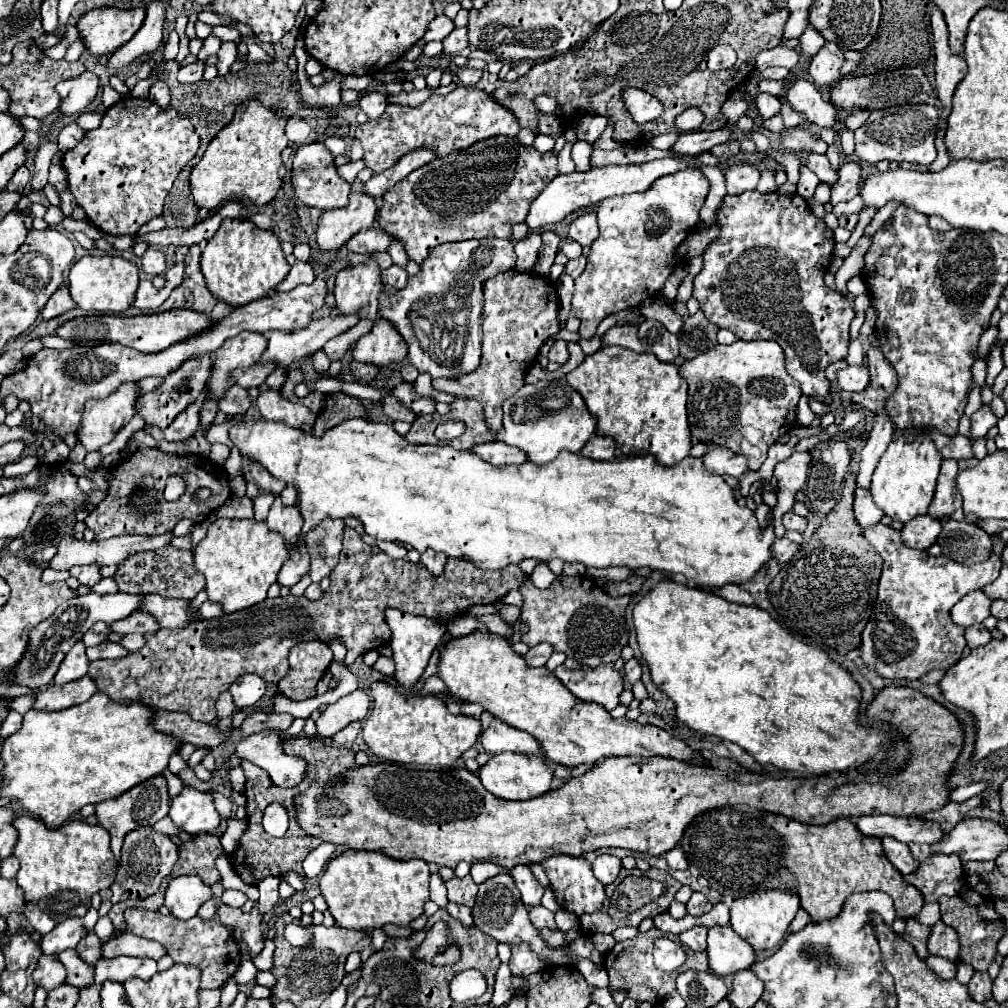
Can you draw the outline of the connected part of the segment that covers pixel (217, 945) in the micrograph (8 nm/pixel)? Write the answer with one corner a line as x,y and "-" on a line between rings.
126,909
124,919
126,919
126,929
130,933
162,943
168,949
168,955
174,959
174,963
200,965
202,989
220,989
236,973
240,965
238,943
232,937
230,929
226,929
220,921
214,921
214,919
204,921
200,917
180,921
172,915
150,913
150,911
140,911
140,909

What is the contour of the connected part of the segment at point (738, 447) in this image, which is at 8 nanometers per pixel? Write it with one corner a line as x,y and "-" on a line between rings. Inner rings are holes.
734,341
732,345
716,345
706,353
686,361
680,375
688,381
688,423
692,445
720,445
748,457
748,469
756,471
766,459
766,451
782,435
786,435
796,417
796,403
802,395
800,385
784,369
784,353
776,341

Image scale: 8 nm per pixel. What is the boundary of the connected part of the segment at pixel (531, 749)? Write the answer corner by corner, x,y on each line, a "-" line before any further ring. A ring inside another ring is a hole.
492,719
492,723
488,725
488,729
484,731
486,741
482,741
484,751
498,755
504,751
512,751
512,753
524,753
524,755
544,755
544,751
540,749
540,745
534,741
534,737
530,737
530,733
518,731
510,725
506,725
502,719

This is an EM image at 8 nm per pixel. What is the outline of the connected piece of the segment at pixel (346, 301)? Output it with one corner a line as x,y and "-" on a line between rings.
368,255
366,263
340,269
336,275
334,299
342,315
360,309
364,317
376,317
380,291
380,267
372,255

